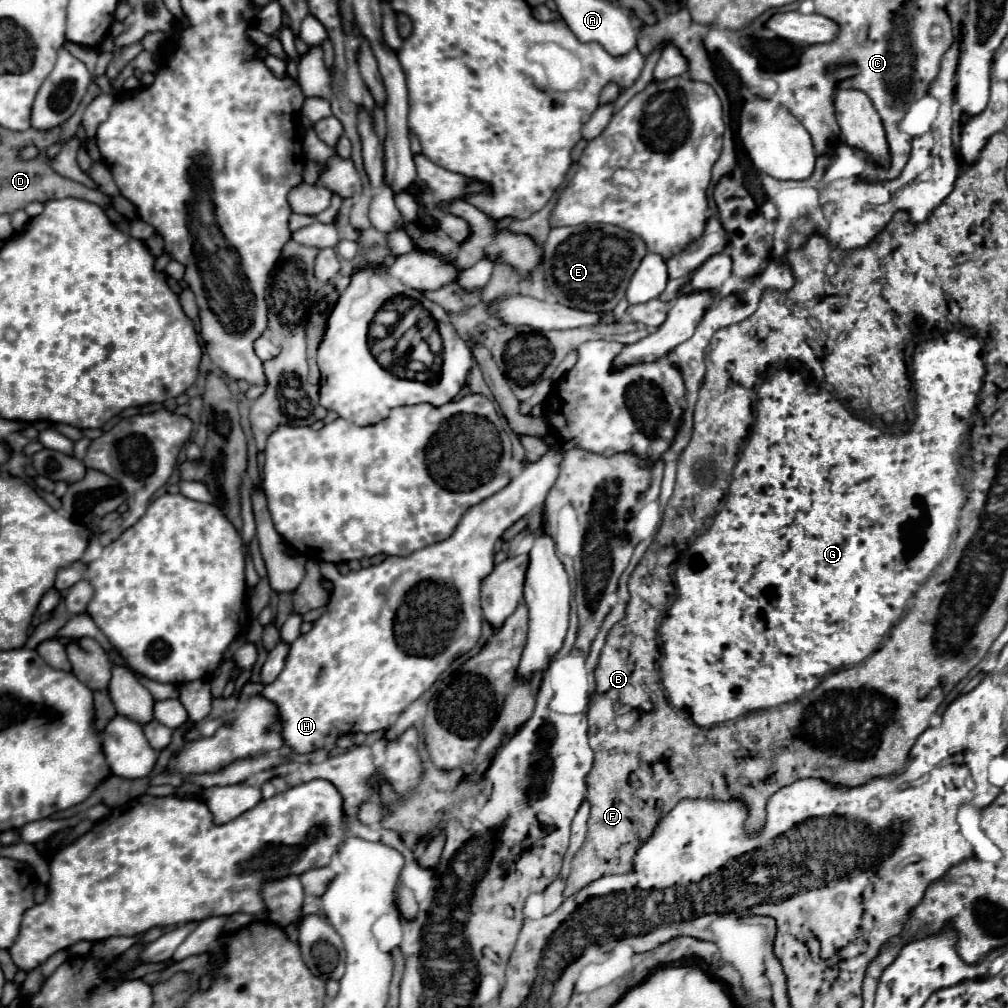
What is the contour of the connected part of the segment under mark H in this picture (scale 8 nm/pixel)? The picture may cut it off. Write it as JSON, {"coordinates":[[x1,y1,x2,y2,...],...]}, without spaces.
{"coordinates":[[559,447,559,449,549,451,547,455,543,455,539,461,527,463,523,467,521,475,517,475,505,489,501,489,493,497,489,497,489,499,473,505,461,517,455,533,449,539,445,539,445,541,439,541,439,543,433,543,429,547,423,547,423,549,419,549,419,551,415,551,415,553,411,553,407,557,387,557,379,565,371,565,371,567,361,569,361,571,349,571,347,575,341,575,333,563,321,563,321,575,333,583,333,591,331,591,331,599,327,603,327,611,313,623,313,629,309,633,301,635,297,641,291,643,291,651,289,651,285,669,281,671,281,675,271,685,265,685,265,689,263,689,263,695,267,699,271,699,273,703,277,703,277,707,279,707,279,715,283,719,283,737,285,737,285,743,293,751,297,751,297,753,309,753,313,749,333,749,335,741,337,741,337,737,341,733,343,735,351,735,351,733,373,733,373,731,379,731,379,729,389,729,393,725,393,721,399,717,399,713,403,713,415,699,419,699,457,657,465,655,469,649,475,647,475,643,481,637,481,623,483,623,483,619,481,619,481,605,479,605,481,581,495,567,495,563,493,563,495,541,503,535,503,531,507,527,511,527,521,517,535,513,543,505,549,489,553,487,553,483,555,483,555,479,559,475,561,457,563,457,563,449]]}

